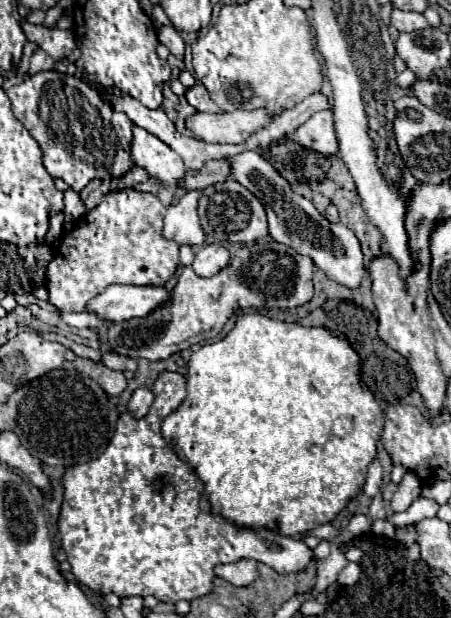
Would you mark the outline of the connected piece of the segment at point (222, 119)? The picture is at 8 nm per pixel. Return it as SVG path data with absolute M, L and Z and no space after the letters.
M256 109L216 115L194 113L186 119L184 125L204 143L242 143L268 121L270 115L264 109Z

